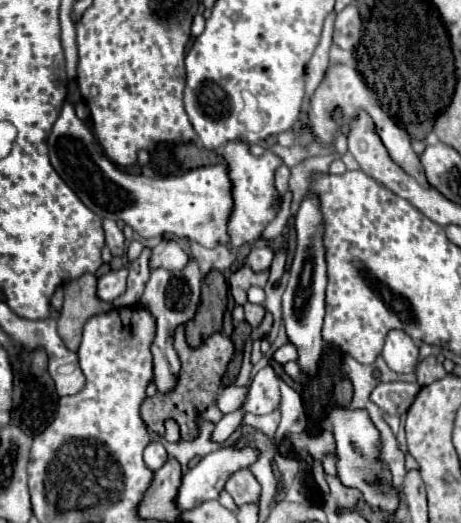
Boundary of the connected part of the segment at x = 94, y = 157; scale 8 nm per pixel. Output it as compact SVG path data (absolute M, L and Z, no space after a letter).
M65 102L53 130L49 136L49 158L57 174L65 180L65 184L79 196L79 200L93 210L101 218L109 220L123 220L129 224L141 238L155 238L161 234L175 234L179 238L191 238L205 248L215 248L219 244L229 244L227 224L233 212L233 194L231 194L231 180L227 172L227 164L217 166L199 166L187 170L175 178L149 178L143 174L127 174L119 170L107 156L103 156L103 148L95 140L93 132L77 118L75 108L71 102Z

